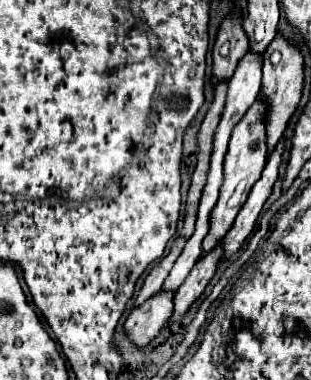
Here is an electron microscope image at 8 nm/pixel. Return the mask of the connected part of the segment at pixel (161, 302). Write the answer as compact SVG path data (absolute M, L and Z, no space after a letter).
M159 292L157 296L149 298L143 306L139 306L129 314L127 322L123 324L123 330L129 336L129 340L139 350L143 350L167 324L171 312L173 312L173 294L167 296Z

